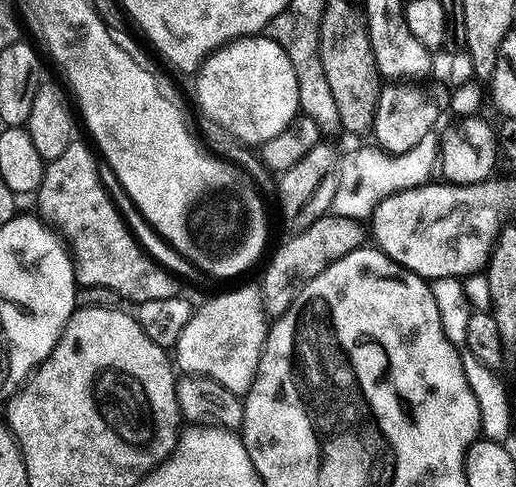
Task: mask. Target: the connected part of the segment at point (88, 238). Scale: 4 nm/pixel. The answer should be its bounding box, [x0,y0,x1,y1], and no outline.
[36,141,180,305]

